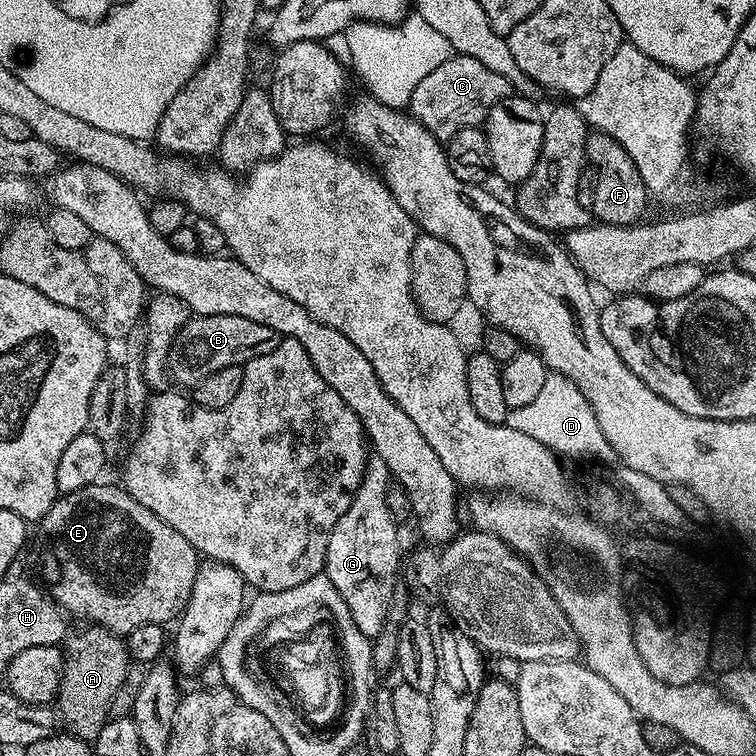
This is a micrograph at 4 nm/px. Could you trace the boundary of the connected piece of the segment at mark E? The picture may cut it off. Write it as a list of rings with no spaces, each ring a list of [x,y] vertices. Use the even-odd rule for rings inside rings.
[[[97,482],[86,486],[82,490],[57,495],[56,501],[50,506],[50,510],[38,522],[38,528],[44,535],[44,553],[40,556],[40,572],[44,575],[45,581],[43,580],[43,583],[46,585],[46,591],[55,600],[56,605],[69,617],[77,616],[78,619],[84,620],[80,622],[105,628],[108,632],[126,634],[130,630],[138,630],[138,626],[167,625],[169,622],[175,621],[184,611],[184,606],[188,603],[190,594],[194,590],[194,578],[200,569],[201,557],[198,555],[196,548],[190,546],[190,542],[186,542],[186,538],[182,538],[182,534],[178,534],[178,530],[174,530],[174,526],[162,522],[162,518],[158,518],[158,514],[146,510],[146,506],[142,506],[142,502],[134,499],[131,494],[124,491],[123,487],[116,485],[115,488],[112,484],[104,483]]]

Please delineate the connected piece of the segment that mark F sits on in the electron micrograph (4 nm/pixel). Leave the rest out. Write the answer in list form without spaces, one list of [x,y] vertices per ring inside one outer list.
[[[593,131],[586,142],[584,155],[587,167],[591,171],[592,168],[596,171],[596,181],[592,184],[592,204],[590,200],[590,211],[593,217],[601,224],[613,224],[614,226],[631,226],[641,223],[645,219],[644,211],[648,208],[650,193],[642,182],[642,174],[638,174],[638,166],[630,162],[630,154],[626,154],[626,150],[622,150],[622,146],[618,146],[618,142],[614,142],[614,138],[610,138],[606,133]]]

